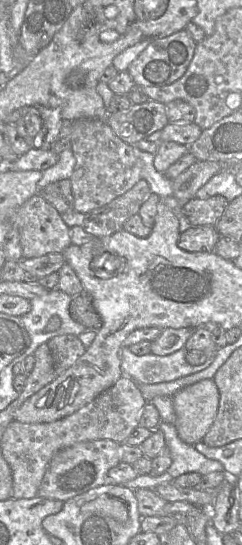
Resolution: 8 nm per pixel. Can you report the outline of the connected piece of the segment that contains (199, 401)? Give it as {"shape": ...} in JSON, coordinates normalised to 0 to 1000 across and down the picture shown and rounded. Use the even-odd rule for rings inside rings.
{"shape":[[[880,695],[789,705],[711,728],[727,758],[719,776],[740,802],[781,817],[839,809],[905,747],[905,716]]]}

